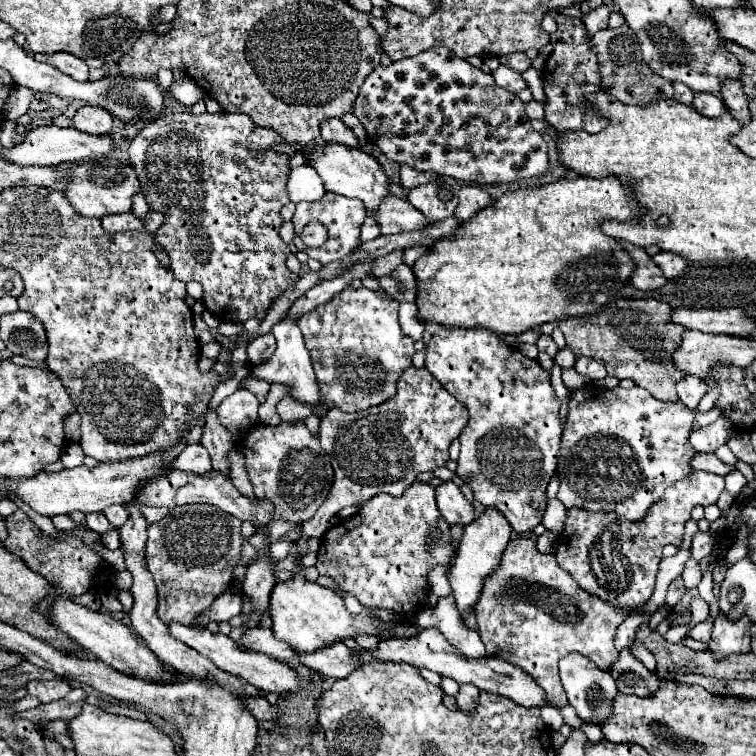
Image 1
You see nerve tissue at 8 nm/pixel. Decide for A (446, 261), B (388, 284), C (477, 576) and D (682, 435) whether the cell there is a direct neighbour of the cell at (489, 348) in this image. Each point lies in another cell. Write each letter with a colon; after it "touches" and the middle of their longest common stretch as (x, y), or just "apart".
A: touches (471, 328)
B: apart
C: touches (501, 515)
D: touches (559, 448)

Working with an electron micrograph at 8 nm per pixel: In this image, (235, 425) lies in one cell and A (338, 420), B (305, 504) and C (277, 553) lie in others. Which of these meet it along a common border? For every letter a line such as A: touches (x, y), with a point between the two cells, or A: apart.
A: apart
B: touches (246, 431)
C: apart

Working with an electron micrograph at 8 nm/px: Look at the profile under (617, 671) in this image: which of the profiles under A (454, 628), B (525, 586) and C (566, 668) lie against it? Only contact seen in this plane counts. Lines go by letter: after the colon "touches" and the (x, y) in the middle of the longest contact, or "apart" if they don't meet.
A: apart
B: touches (612, 661)
C: touches (614, 680)

